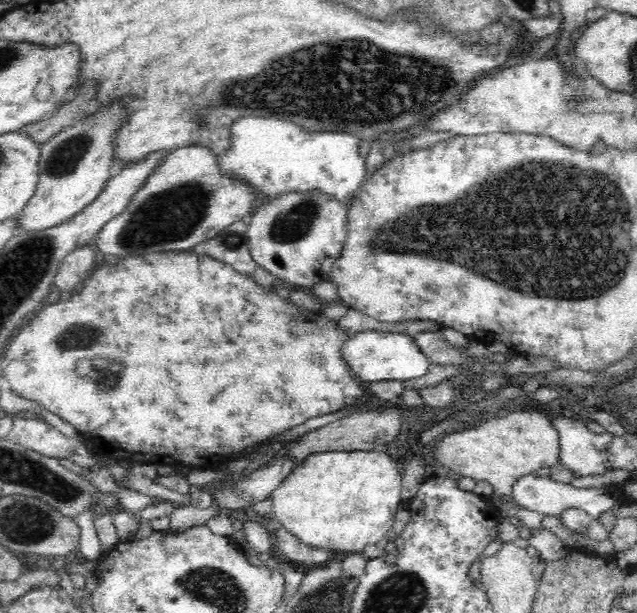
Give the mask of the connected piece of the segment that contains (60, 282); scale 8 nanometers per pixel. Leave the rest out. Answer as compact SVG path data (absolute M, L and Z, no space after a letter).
M90 246L76 247L69 252L59 266L53 288L61 292L71 292L89 275L96 260L96 249Z

